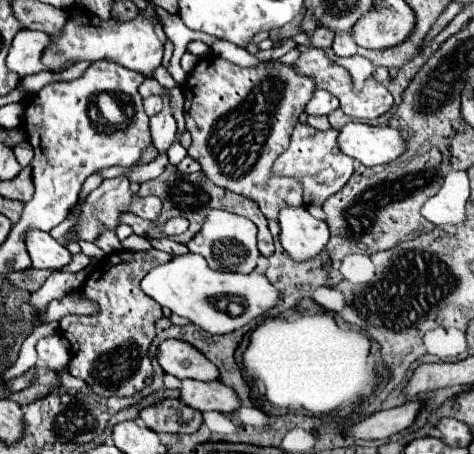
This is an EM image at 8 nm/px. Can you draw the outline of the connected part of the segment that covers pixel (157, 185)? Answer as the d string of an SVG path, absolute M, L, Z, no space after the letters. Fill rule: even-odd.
M168 165L160 177L140 183L140 191L136 193L136 197L146 197L146 195L156 195L156 197L162 199L162 217L160 217L162 221L166 221L170 217L176 217L176 215L182 215L190 221L190 229L186 233L174 237L180 243L188 243L202 229L206 209L224 209L224 211L232 211L232 213L250 217L258 225L258 249L260 249L260 253L262 255L272 255L274 253L274 243L272 243L274 237L272 237L272 233L268 229L268 221L260 213L260 207L256 205L256 201L252 201L248 197L242 197L234 191L222 189L218 185L212 185L212 181L208 181L208 177L202 171L198 171L198 173L180 173L176 165ZM204 179L206 179L206 183L202 183Z

